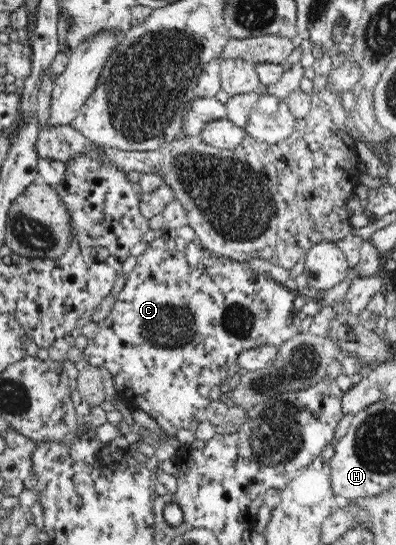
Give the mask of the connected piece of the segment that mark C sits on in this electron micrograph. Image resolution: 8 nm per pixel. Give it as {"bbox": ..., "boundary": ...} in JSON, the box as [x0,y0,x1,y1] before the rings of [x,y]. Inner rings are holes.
{"bbox":[82,225,359,441],"boundary":[[[188,225],[177,229],[164,229],[161,236],[157,238],[157,240],[149,243],[147,250],[137,258],[135,268],[128,275],[125,275],[127,282],[123,290],[121,290],[121,293],[116,296],[117,302],[114,303],[114,307],[109,315],[98,323],[99,331],[97,335],[87,343],[86,348],[82,351],[85,357],[85,363],[93,368],[98,368],[99,370],[113,374],[115,390],[120,392],[123,398],[127,398],[127,402],[132,402],[139,410],[143,410],[143,412],[147,413],[157,423],[158,427],[173,441],[176,432],[181,428],[195,431],[201,424],[207,425],[207,406],[209,406],[209,402],[211,402],[211,400],[209,400],[209,394],[211,394],[211,390],[213,390],[215,386],[219,386],[219,384],[223,384],[223,382],[227,380],[229,364],[237,363],[237,358],[241,352],[264,345],[278,347],[292,336],[301,333],[305,328],[305,323],[311,317],[315,316],[323,306],[335,306],[336,303],[344,303],[344,300],[350,295],[352,281],[359,276],[356,268],[351,269],[349,276],[337,287],[320,294],[316,293],[312,298],[304,297],[299,294],[299,291],[293,292],[289,290],[283,282],[279,283],[276,281],[269,272],[256,274],[256,271],[253,270],[251,264],[248,262],[236,262],[235,260],[226,257],[223,258],[219,254],[206,250],[199,243],[195,232]]]}

